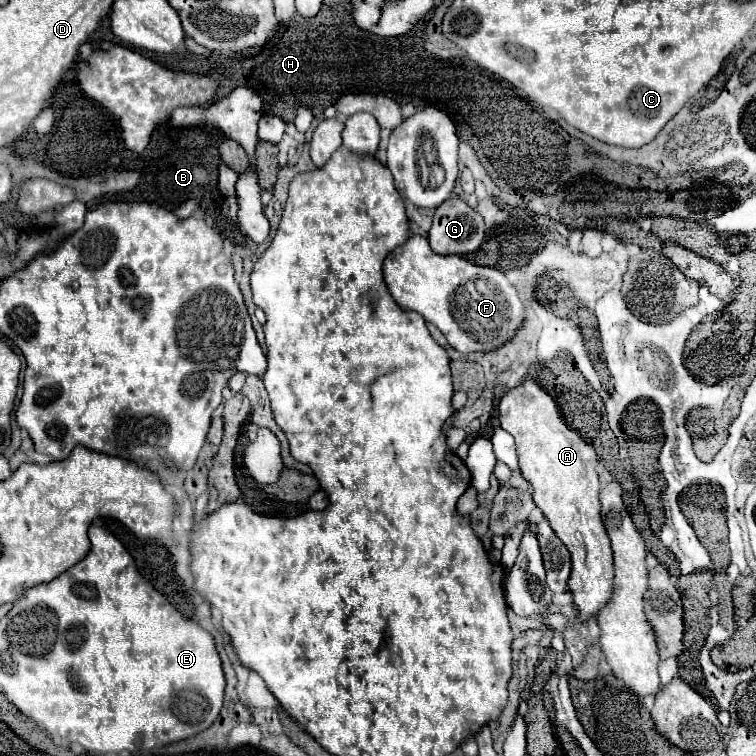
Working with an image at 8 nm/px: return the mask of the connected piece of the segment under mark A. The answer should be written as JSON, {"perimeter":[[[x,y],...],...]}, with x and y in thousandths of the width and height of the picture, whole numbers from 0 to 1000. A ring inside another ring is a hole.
{"perimeter":[[[696,503],[672,516],[661,534],[661,563],[683,582],[688,624],[706,646],[706,664],[725,685],[735,709],[757,733],[757,757],[751,778],[759,788],[765,820],[775,823],[810,791],[812,735],[802,698],[794,683],[794,638],[788,627],[788,598],[741,553],[738,537],[709,505]]]}

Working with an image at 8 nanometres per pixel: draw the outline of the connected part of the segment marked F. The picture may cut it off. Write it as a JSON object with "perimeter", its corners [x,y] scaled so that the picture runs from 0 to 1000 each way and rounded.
{"perimeter":[[[542,312],[534,325],[526,325],[519,339],[508,347],[508,370],[513,376],[513,384],[524,402],[534,410],[548,410],[553,415],[574,415],[574,421],[587,423],[590,418],[598,418],[608,413],[608,455],[624,455],[624,466],[653,466],[669,452],[675,452],[685,434],[696,423],[693,402],[688,399],[688,392],[683,381],[672,373],[667,360],[656,354],[640,354],[630,352],[608,339],[582,339],[571,333],[566,317],[561,312]]]}

